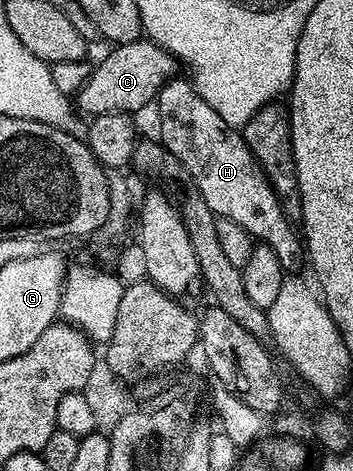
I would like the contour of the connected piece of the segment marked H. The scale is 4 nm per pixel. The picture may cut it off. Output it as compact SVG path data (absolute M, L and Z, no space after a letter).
M180 77L171 78L156 96L154 111L160 117L158 141L188 169L213 214L234 220L257 243L269 246L286 272L296 272L306 262L301 235L297 227L292 227L293 219L284 214L243 133L227 126L222 116L202 100L191 81Z

